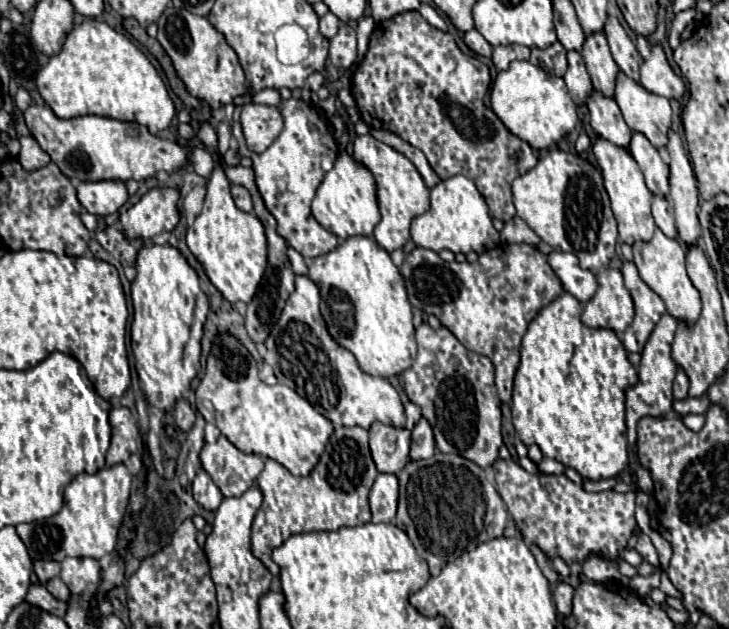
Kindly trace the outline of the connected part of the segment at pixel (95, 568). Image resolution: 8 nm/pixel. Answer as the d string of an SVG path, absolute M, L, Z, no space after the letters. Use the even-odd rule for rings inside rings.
M64 558L60 578L68 590L78 596L88 584L100 580L100 564L94 558Z

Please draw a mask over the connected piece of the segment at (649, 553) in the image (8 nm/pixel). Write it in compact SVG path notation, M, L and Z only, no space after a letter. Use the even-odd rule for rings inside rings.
M642 530L638 532L638 544L636 544L636 552L646 560L646 562L650 562L652 566L658 566L658 554L656 554L656 550L654 550L654 546L652 546L652 542L650 542L650 538L648 538L648 534L644 534Z

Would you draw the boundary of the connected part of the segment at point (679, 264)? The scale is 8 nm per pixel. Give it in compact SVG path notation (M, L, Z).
M658 228L650 242L636 242L632 246L634 250L634 264L640 272L640 278L650 286L652 292L656 292L662 302L666 304L666 312L674 316L680 322L686 322L692 326L698 320L700 314L700 294L692 286L688 274L686 274L686 250L678 244L678 240L666 238Z

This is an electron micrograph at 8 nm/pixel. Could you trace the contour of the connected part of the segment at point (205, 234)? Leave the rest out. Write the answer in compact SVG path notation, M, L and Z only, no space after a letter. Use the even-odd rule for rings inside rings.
M224 150L214 156L214 170L206 186L204 208L188 228L186 244L190 252L204 264L210 282L228 302L250 302L266 270L266 236L264 226L256 214L248 214L234 206L230 196L230 182L220 164L222 154Z

